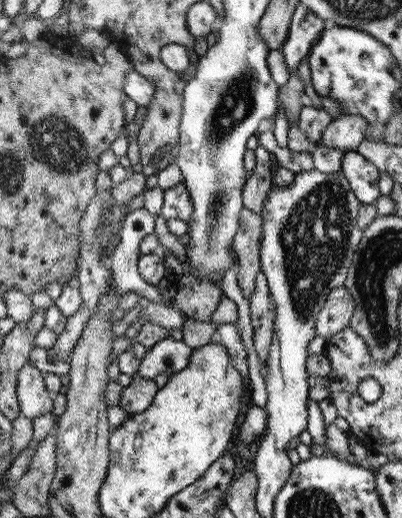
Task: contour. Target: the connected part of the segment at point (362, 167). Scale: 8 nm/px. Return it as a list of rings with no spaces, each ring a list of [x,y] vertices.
[[[357,151],[347,152],[343,156],[341,172],[350,182],[355,197],[361,203],[371,204],[379,196],[379,170],[377,166],[367,162],[366,158]]]

